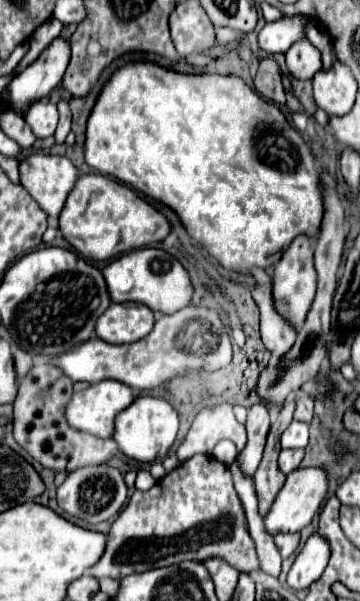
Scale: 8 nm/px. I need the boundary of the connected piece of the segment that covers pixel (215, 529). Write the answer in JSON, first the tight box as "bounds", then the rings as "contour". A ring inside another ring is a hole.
{"bounds":[90,454,258,578],"contour":[[[196,454],[182,462],[176,470],[166,474],[162,480],[158,480],[150,490],[142,492],[136,490],[128,502],[128,506],[120,512],[120,516],[114,520],[108,536],[106,536],[106,548],[100,560],[90,568],[90,576],[94,578],[124,578],[130,574],[140,574],[154,568],[174,566],[184,560],[204,562],[208,558],[222,558],[230,566],[234,566],[240,572],[250,572],[258,568],[258,556],[254,548],[254,540],[250,538],[246,516],[242,502],[232,486],[230,468],[216,460],[210,454]]]}

